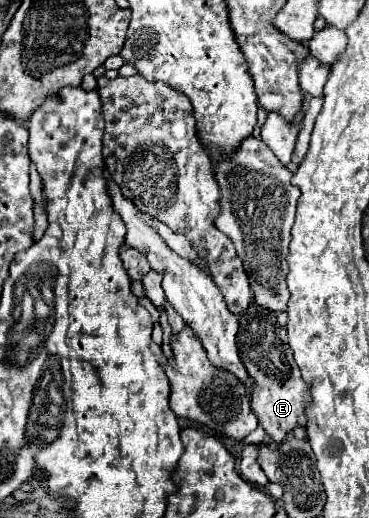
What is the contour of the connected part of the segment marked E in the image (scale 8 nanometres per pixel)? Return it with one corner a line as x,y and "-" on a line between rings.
251,305
239,317
237,347
247,373
255,379
255,391
251,395
251,409
259,419
259,425
279,445
287,435
293,435
295,427
307,429
307,405
311,403
309,387
303,383
297,363
293,361
287,331
277,323
275,313
261,311

